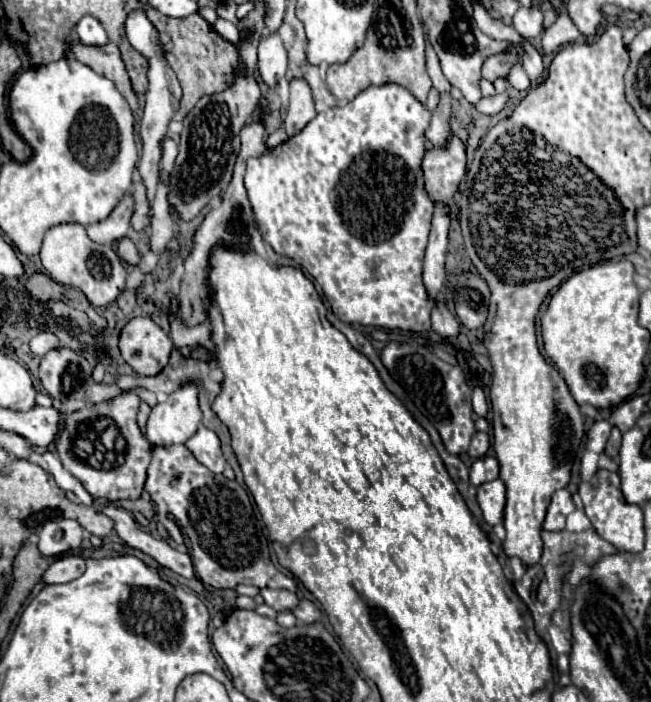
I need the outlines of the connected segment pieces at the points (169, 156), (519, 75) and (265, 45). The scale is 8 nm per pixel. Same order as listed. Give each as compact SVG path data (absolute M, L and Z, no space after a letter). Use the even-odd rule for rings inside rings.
M166 136L166 140L162 140L162 170L164 170L162 180L164 180L164 182L168 182L168 172L170 172L172 166L174 166L176 154L178 154L178 144L176 144L172 138Z
M522 64L514 66L514 70L511 70L508 75L508 81L516 90L530 90L530 80L528 80L528 74L524 72Z
M270 32L260 40L258 46L258 72L268 86L276 86L284 78L288 62L288 50L282 44L278 32Z

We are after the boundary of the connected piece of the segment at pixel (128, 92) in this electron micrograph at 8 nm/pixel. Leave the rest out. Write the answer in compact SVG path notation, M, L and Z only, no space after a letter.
M74 42L70 44L70 52L84 62L86 66L90 66L94 72L100 72L102 76L106 76L108 80L112 80L118 88L118 92L128 100L130 108L136 112L138 110L138 96L134 94L132 86L130 86L130 78L124 70L124 62L120 58L120 50L114 44L104 44L102 48L94 48L94 46L86 46L82 42Z

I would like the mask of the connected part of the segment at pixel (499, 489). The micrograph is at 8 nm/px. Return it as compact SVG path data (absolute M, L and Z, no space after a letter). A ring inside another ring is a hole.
M492 480L478 486L476 500L484 514L484 520L490 526L502 522L502 512L504 512L504 502L506 502L506 488L502 480Z

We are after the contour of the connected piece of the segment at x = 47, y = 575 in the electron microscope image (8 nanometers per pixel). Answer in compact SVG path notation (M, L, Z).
M64 556L64 558L56 560L54 564L50 564L50 568L42 576L42 582L44 584L66 584L66 582L72 582L78 576L82 576L84 570L86 570L84 558Z

